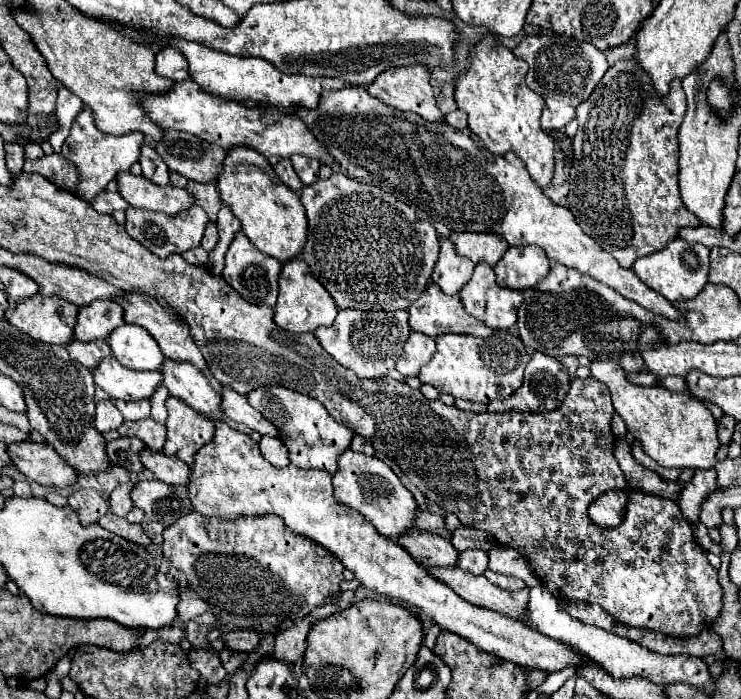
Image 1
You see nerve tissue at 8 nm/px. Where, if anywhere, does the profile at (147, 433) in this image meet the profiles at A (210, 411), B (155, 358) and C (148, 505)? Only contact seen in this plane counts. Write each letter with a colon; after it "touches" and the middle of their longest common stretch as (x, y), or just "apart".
A: apart
B: apart
C: apart

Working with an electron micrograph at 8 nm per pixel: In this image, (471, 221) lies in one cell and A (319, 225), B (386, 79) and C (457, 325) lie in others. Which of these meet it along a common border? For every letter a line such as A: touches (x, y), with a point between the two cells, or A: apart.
A: touches (384, 190)
B: touches (400, 109)
C: apart

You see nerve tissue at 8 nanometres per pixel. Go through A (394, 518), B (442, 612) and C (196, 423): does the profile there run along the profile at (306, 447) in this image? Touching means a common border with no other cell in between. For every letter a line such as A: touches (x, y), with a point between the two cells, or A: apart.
A: touches (337, 460)
B: touches (311, 468)
C: apart

